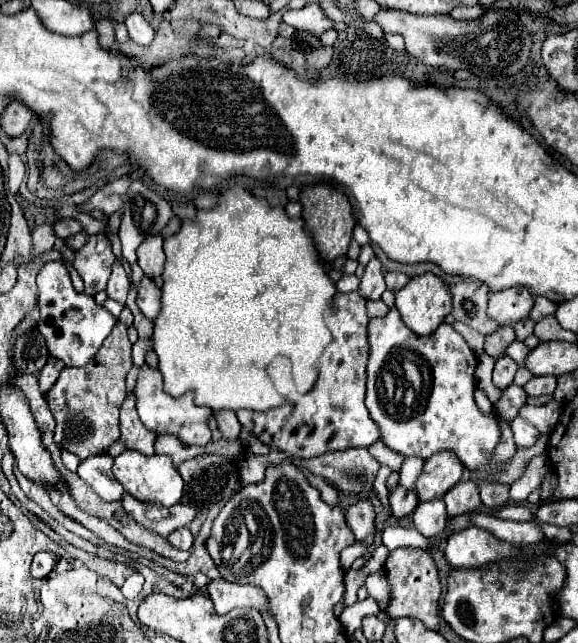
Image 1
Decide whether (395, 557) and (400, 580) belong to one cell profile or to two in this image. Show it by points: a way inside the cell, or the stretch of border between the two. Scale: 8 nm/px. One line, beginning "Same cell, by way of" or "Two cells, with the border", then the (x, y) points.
Same cell, by way of (402, 569)

